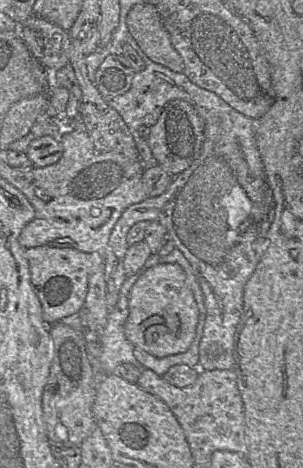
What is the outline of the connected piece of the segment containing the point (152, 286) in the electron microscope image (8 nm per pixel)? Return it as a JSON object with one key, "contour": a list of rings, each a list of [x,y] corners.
{"contour":[[[161,263],[147,269],[132,286],[124,331],[136,349],[163,358],[184,353],[190,348],[196,336],[199,315],[184,270],[178,264]]]}

